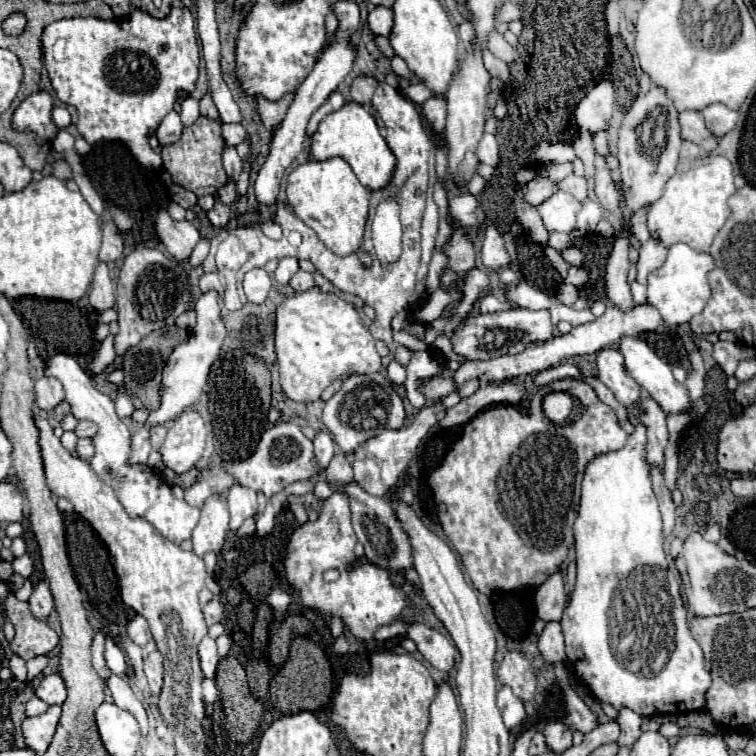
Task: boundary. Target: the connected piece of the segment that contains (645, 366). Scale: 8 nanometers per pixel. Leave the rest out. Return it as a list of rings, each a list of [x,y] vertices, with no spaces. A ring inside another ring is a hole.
[[[622,338],[620,340],[620,352],[624,354],[624,364],[626,364],[626,370],[634,376],[634,380],[660,404],[660,408],[666,412],[666,414],[680,414],[680,412],[686,412],[690,410],[692,406],[692,398],[690,398],[690,392],[686,388],[686,384],[678,382],[672,374],[672,368],[668,362],[660,360],[656,356],[656,352],[640,338]]]

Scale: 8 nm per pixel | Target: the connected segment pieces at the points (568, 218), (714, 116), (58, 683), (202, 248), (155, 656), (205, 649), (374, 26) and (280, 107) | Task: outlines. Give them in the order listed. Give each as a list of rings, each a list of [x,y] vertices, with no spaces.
[[[556,192],[548,200],[538,204],[538,212],[550,234],[574,230],[576,228],[574,214],[578,210],[580,210],[580,202],[568,192]]]
[[[712,104],[708,108],[702,110],[702,116],[706,118],[708,128],[716,134],[716,136],[724,136],[726,132],[730,132],[736,122],[738,122],[738,112],[726,108],[724,104]]]
[[[58,672],[44,676],[44,680],[38,684],[36,688],[36,696],[48,704],[56,704],[62,706],[66,700],[66,686],[64,680]]]
[[[202,236],[202,238],[200,238],[200,242],[196,244],[196,248],[192,250],[190,264],[192,264],[192,266],[198,266],[198,264],[202,264],[202,262],[204,262],[204,258],[208,256],[208,252],[210,252],[210,240]]]
[[[158,650],[150,652],[144,660],[144,672],[146,672],[146,678],[148,678],[148,684],[150,684],[150,692],[154,696],[160,694],[162,690],[162,678],[164,678],[164,668],[162,668],[162,654]]]
[[[206,636],[200,646],[198,646],[198,656],[200,656],[200,668],[202,668],[202,674],[206,678],[214,678],[216,674],[216,666],[218,666],[218,654],[216,654],[216,642],[214,638]]]
[[[376,6],[368,14],[368,24],[370,24],[370,30],[376,36],[390,36],[390,30],[392,30],[392,10],[384,8],[384,6]]]
[[[286,94],[286,96],[284,96],[282,100],[278,100],[278,102],[268,102],[268,100],[264,100],[264,98],[258,100],[258,112],[260,112],[262,124],[264,124],[266,130],[274,132],[274,130],[280,126],[282,118],[284,118],[284,114],[286,114],[290,102],[292,102],[292,98],[294,98],[294,94]]]

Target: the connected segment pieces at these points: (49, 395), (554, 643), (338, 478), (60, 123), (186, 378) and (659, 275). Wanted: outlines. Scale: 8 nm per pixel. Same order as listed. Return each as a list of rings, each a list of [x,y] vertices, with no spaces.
[[[42,376],[36,380],[36,404],[40,410],[50,412],[54,410],[60,402],[64,402],[64,392],[62,392],[62,382],[54,380],[50,376]]]
[[[548,622],[544,632],[538,640],[540,656],[546,666],[552,666],[556,662],[566,662],[566,650],[564,650],[564,636],[560,622]]]
[[[336,454],[326,468],[326,482],[330,484],[330,488],[338,490],[338,486],[350,482],[352,476],[354,476],[354,472],[352,472],[350,458],[346,454]]]
[[[54,108],[52,110],[52,120],[56,122],[58,128],[66,128],[70,124],[70,112],[66,108]]]
[[[206,292],[202,294],[196,304],[194,304],[194,310],[198,314],[198,324],[194,326],[188,342],[180,344],[178,348],[174,348],[174,352],[170,354],[168,362],[166,362],[166,368],[162,372],[162,404],[158,410],[150,412],[148,420],[144,422],[144,426],[132,436],[132,454],[130,454],[130,464],[146,464],[148,460],[148,454],[150,454],[150,436],[148,436],[148,430],[152,424],[166,424],[170,420],[174,420],[180,412],[184,412],[186,408],[194,406],[194,402],[198,402],[204,386],[206,386],[206,380],[208,380],[208,374],[210,374],[210,368],[222,348],[222,342],[226,338],[226,328],[222,324],[222,318],[220,318],[220,304],[218,304],[218,294],[216,292]]]
[[[674,244],[668,248],[666,262],[660,270],[648,276],[648,302],[660,310],[668,326],[678,326],[690,322],[692,316],[700,314],[710,300],[710,284],[706,274],[714,270],[714,258],[710,252],[700,252],[688,244]]]

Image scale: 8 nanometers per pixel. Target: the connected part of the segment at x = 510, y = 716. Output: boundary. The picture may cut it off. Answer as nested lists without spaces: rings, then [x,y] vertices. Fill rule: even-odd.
[[[500,686],[500,690],[498,690],[498,708],[504,716],[504,724],[508,730],[516,728],[518,724],[522,724],[526,720],[524,702],[518,700],[518,696],[514,696],[514,692],[510,692],[510,688],[506,688],[506,686]]]

